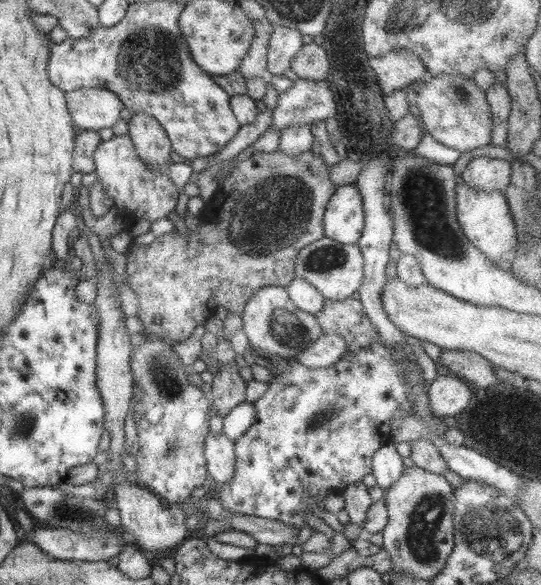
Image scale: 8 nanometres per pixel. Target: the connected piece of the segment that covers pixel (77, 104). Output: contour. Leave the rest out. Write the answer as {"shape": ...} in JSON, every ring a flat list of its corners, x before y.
{"shape":[[81,88,66,93,73,124,80,131,107,129,117,124,123,104,115,93,103,88]]}

